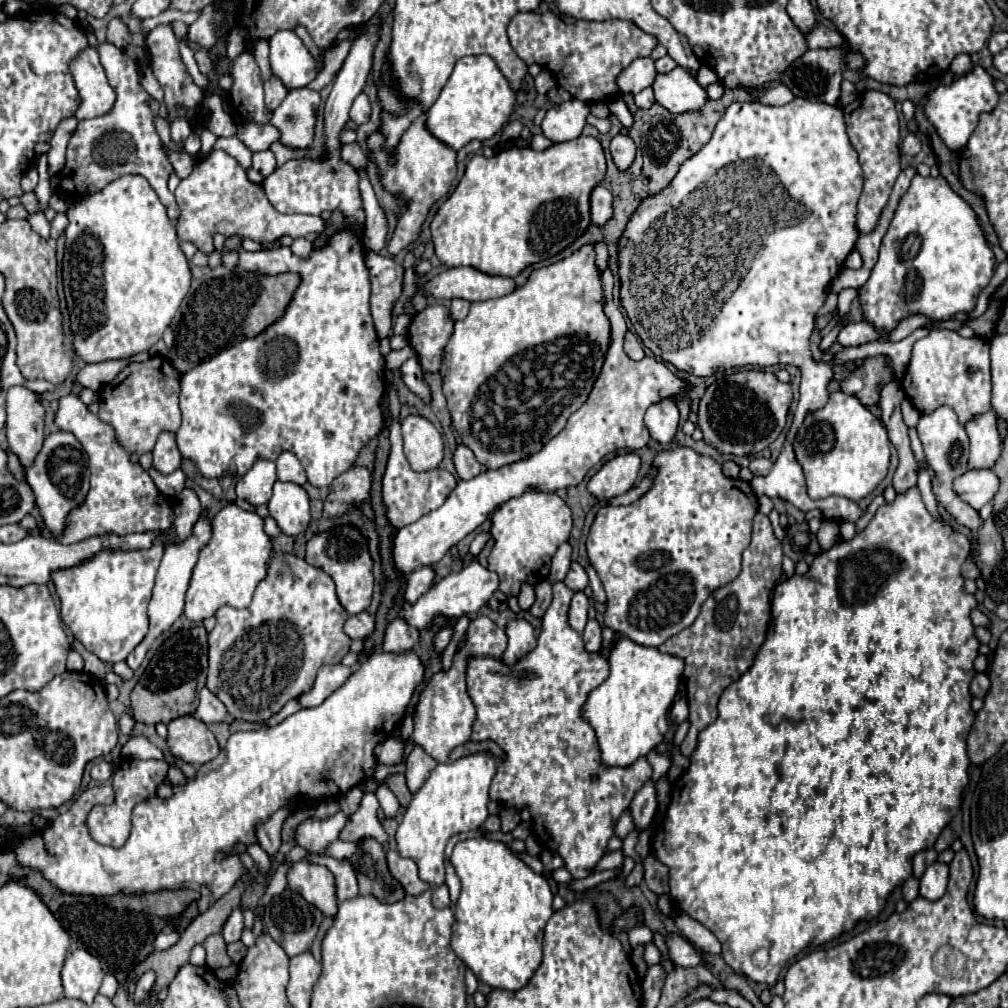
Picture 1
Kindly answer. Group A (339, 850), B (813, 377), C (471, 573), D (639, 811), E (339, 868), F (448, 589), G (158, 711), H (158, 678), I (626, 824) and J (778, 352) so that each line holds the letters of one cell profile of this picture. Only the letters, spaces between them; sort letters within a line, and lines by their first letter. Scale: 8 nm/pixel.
A
B J
C F
D
E
G H
I

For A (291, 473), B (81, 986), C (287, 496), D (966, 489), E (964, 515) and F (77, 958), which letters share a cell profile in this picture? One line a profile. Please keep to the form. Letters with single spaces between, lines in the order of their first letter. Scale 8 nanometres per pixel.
A
B F
C
D
E

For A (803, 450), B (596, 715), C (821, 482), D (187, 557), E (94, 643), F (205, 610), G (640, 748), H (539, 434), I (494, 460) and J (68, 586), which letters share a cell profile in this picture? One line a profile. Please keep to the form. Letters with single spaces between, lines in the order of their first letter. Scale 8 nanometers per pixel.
A C
B G
D
E J
F
H I

